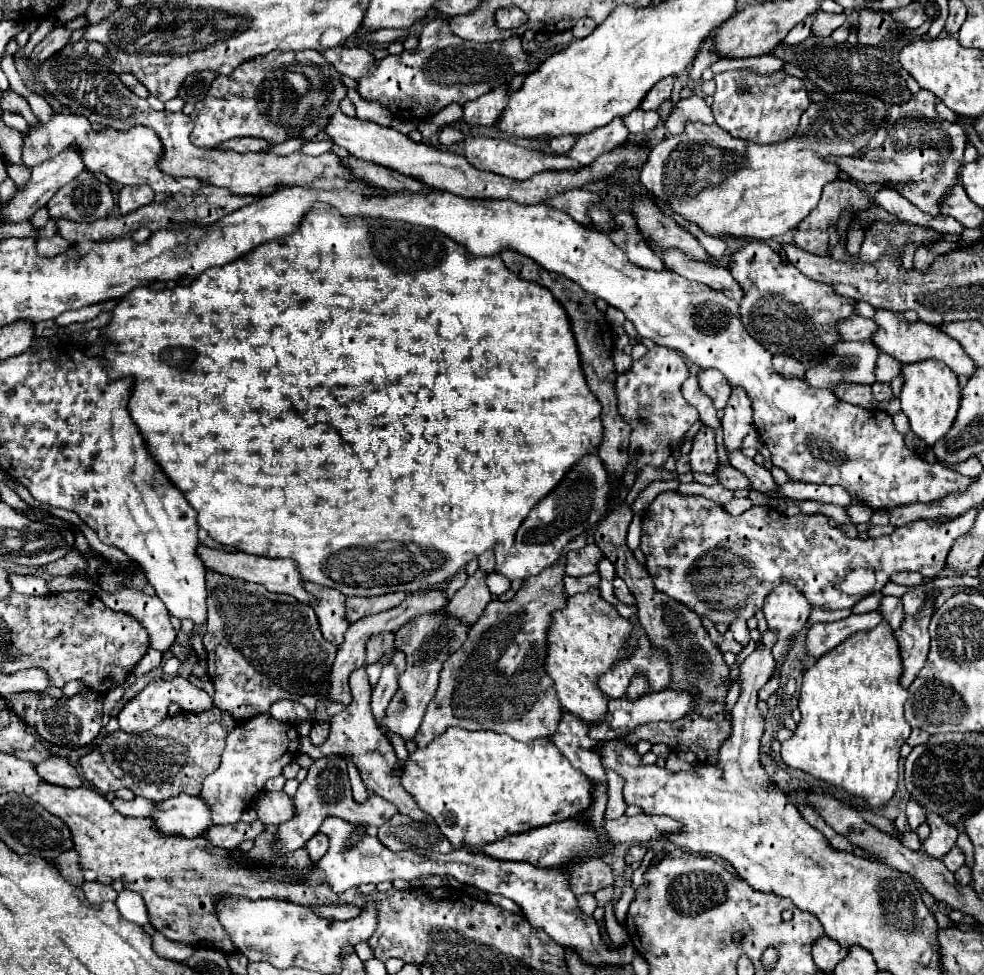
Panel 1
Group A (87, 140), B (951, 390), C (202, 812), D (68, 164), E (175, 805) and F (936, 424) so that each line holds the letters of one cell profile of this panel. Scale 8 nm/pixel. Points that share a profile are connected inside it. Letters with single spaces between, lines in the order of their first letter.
A
B F
C E
D

